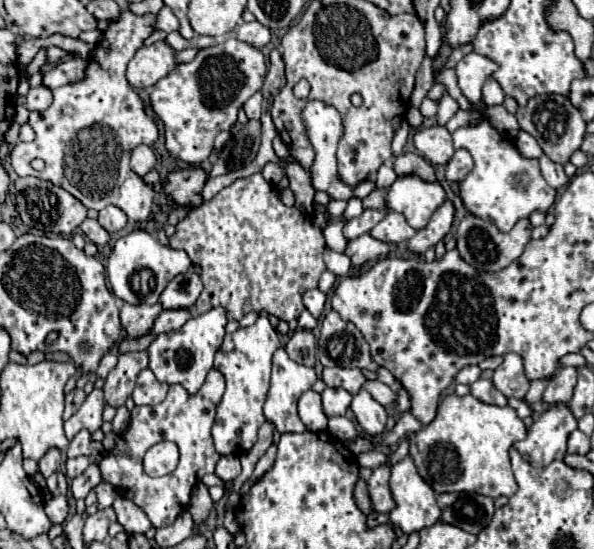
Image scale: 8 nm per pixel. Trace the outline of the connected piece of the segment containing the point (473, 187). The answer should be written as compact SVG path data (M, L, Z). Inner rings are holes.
M486 119L456 129L452 139L456 149L470 151L474 159L474 169L460 183L460 197L472 215L492 221L500 231L510 231L518 219L528 217L532 211L546 213L554 205L556 189L544 181L538 159L524 159L512 139L500 135Z

